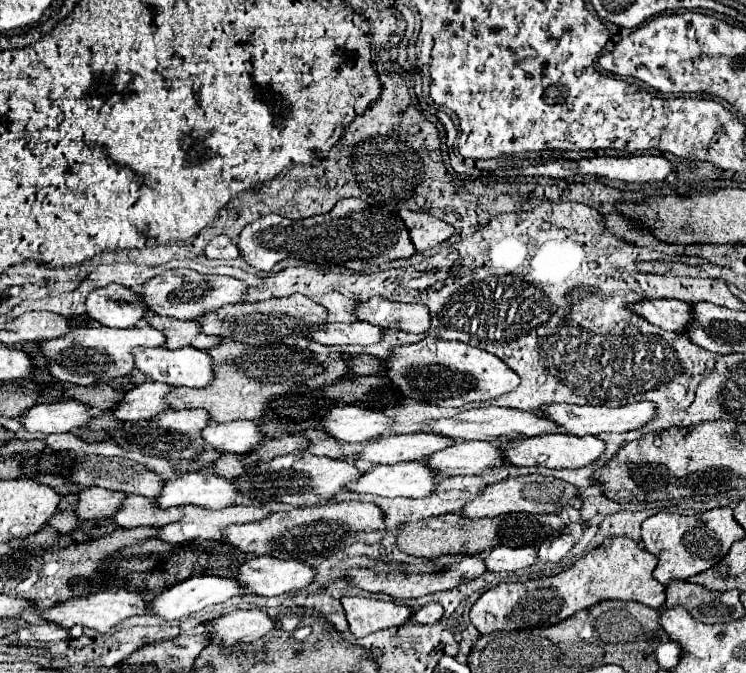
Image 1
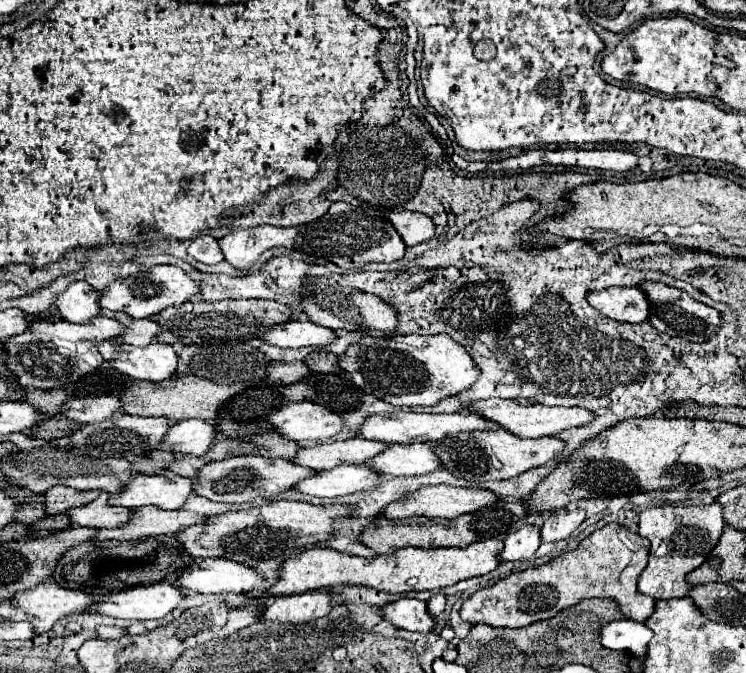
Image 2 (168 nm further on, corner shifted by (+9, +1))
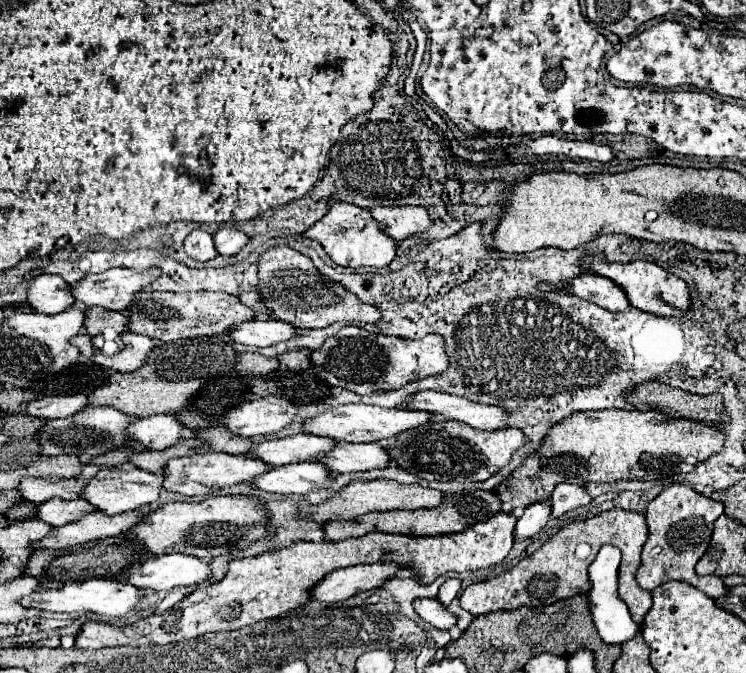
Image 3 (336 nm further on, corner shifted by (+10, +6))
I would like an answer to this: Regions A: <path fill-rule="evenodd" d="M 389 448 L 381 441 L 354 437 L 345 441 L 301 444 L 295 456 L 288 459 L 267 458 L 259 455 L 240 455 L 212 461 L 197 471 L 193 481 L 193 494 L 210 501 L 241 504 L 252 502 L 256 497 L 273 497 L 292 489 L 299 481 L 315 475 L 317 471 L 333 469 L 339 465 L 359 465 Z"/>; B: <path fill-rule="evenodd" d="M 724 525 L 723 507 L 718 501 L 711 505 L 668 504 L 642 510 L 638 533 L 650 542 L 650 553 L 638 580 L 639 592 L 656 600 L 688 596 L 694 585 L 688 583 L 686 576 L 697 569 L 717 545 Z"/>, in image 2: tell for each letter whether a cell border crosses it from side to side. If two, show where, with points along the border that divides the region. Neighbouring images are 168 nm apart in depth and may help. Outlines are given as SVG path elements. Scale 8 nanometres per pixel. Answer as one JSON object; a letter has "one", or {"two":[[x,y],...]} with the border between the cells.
{"A":{"two":[[289,460],[296,464],[307,466],[315,472]]},"B":"one"}

